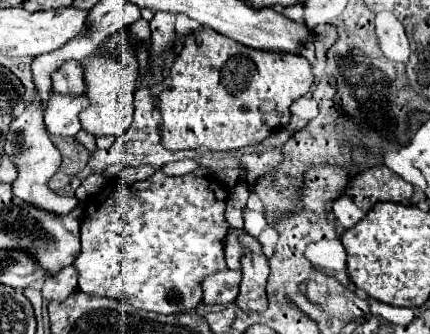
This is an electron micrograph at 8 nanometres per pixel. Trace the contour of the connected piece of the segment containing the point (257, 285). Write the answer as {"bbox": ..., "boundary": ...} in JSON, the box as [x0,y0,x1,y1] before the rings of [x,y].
{"bbox":[235,233,269,311],"boundary":[[[249,233],[241,235],[241,247],[245,247],[245,255],[241,255],[243,279],[235,305],[245,311],[261,311],[267,307],[265,281],[269,275],[269,259],[265,257],[259,241]]]}

